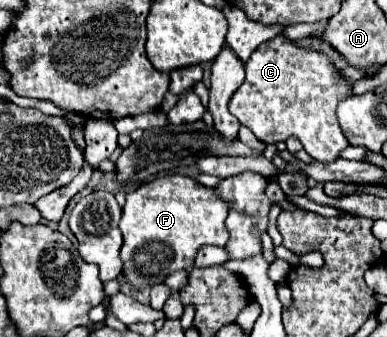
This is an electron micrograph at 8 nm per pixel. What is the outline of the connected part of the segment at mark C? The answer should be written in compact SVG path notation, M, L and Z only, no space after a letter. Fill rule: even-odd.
M288 36L262 42L244 64L246 78L230 98L230 112L248 126L258 140L298 138L304 150L318 162L334 162L348 148L348 140L338 124L336 108L352 96L354 82L336 70L330 58L314 48L300 46Z

